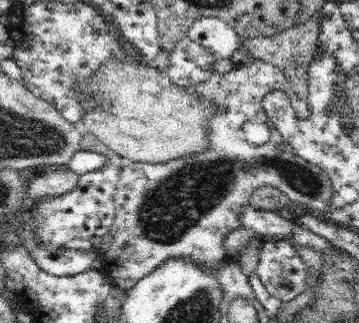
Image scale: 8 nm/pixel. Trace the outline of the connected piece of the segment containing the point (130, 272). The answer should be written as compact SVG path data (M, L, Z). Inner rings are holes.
M258 58L248 65L235 65L226 73L215 71L208 81L196 83L193 87L188 87L188 90L212 100L218 106L218 113L208 123L208 137L206 137L208 149L198 155L180 157L180 159L172 159L166 163L125 160L119 173L117 189L113 197L115 221L110 231L114 239L108 249L102 251L102 256L106 274L112 276L113 285L124 291L131 290L139 279L150 275L156 267L166 263L166 259L176 259L176 257L190 259L205 269L215 269L215 271L226 265L229 259L226 256L223 241L232 231L242 228L240 222L242 207L249 204L252 193L256 189L276 188L282 191L290 201L308 205L315 214L324 216L331 208L333 190L328 172L316 164L304 163L300 157L295 155L293 147L283 139L276 126L267 117L261 104L269 91L281 90L290 97L296 117L306 119L310 115L309 103L296 94L280 68ZM246 121L266 123L266 127L270 129L270 140L264 145L250 143L244 136L242 126Z

